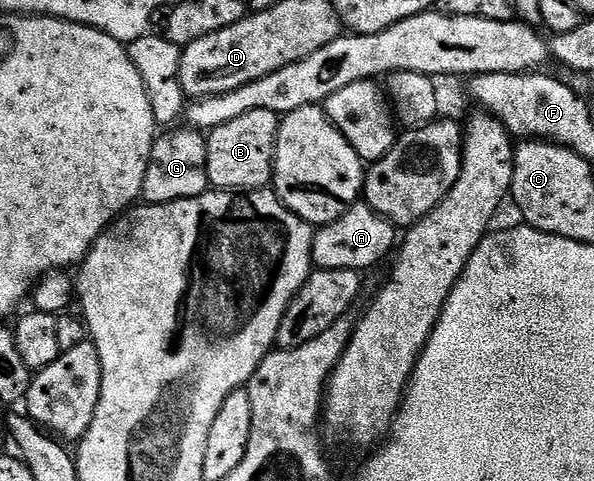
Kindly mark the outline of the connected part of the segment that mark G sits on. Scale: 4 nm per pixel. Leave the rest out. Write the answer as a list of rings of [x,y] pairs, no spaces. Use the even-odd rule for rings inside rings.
[[[191,126],[183,127],[164,130],[157,135],[154,150],[150,154],[150,166],[146,170],[143,203],[165,204],[182,198],[194,198],[209,191],[208,142],[205,133]]]

